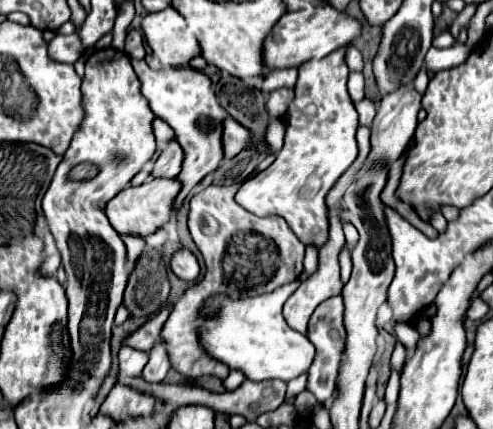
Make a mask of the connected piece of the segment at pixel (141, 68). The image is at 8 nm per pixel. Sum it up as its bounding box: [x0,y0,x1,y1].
[132,60,228,212]

